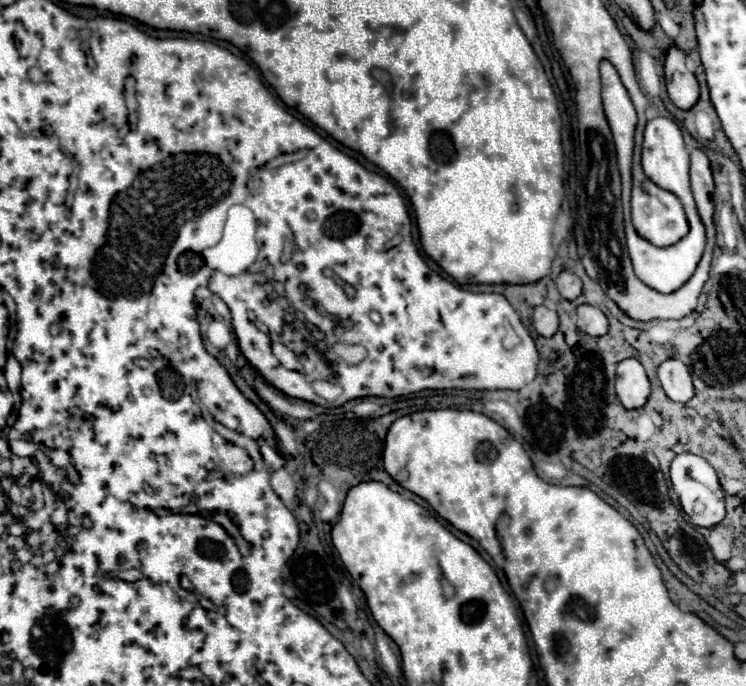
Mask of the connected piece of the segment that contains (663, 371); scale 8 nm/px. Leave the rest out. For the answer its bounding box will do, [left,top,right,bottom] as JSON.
[658,359,694,403]

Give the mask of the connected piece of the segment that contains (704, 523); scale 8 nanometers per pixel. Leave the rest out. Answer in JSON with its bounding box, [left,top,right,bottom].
[670,453,724,527]

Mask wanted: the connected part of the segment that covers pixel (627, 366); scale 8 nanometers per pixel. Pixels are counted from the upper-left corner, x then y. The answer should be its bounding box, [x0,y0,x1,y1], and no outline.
[616,359,650,409]

